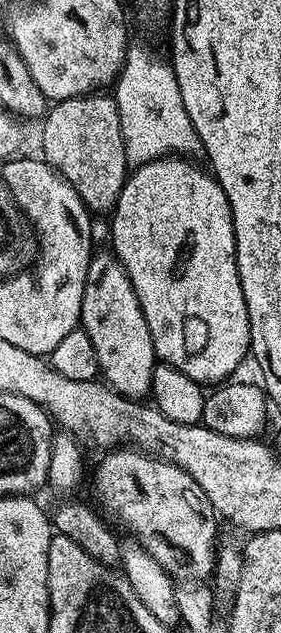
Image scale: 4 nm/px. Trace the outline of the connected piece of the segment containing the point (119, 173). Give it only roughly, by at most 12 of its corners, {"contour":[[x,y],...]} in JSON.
{"contour":[[113,94],[55,102],[41,158],[87,209],[128,174]]}

